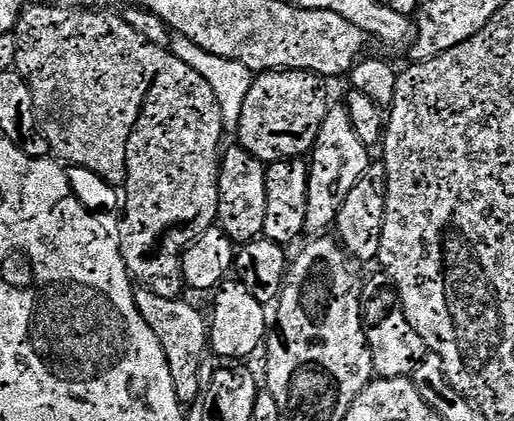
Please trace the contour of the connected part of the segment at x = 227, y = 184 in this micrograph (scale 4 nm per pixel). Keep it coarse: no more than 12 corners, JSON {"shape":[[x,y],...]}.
{"shape":[[222,151],[217,225],[235,244],[265,228],[267,166]]}

